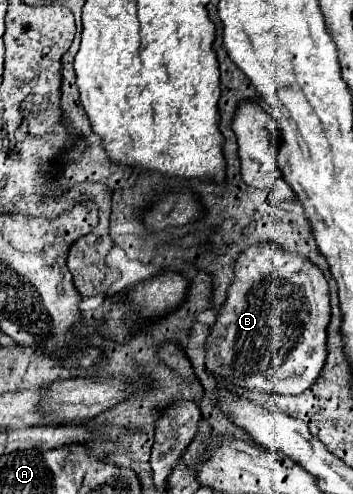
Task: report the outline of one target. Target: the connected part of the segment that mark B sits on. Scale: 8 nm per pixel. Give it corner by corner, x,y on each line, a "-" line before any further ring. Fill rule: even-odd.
275,243
251,245
235,263
235,279
227,291
225,307
207,339
205,369
215,377
227,377
231,383
257,389
261,393
297,395
305,391
325,365
325,329
329,323
329,289
321,269
297,253
287,253

